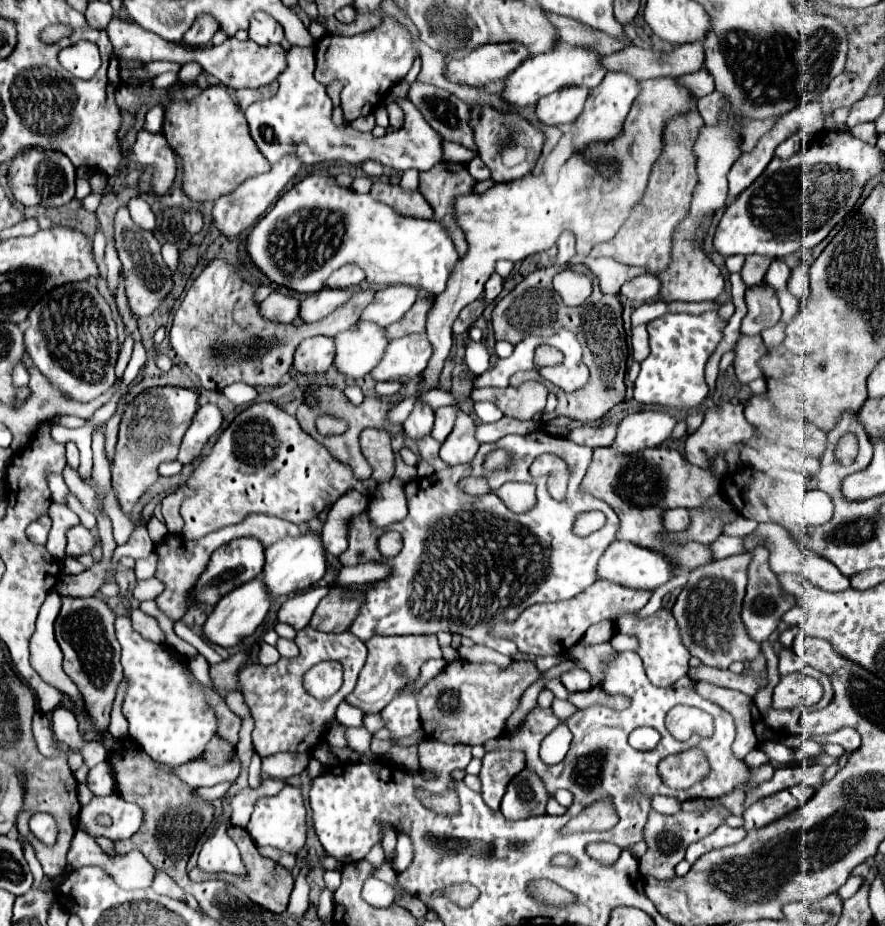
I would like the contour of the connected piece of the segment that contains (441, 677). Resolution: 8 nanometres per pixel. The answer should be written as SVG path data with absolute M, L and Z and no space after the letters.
M467 659L447 663L437 677L415 693L425 735L463 745L483 745L489 739L501 737L505 721L517 709L525 689L539 681L539 673L533 661L513 661L505 669L493 663L469 663Z

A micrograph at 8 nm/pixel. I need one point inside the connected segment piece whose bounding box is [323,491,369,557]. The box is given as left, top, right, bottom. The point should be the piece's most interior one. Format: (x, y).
(336, 529)

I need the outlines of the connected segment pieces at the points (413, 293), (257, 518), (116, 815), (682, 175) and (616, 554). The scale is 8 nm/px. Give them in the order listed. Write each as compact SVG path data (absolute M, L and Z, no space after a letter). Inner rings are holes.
M405 285L383 287L375 293L375 299L369 303L369 307L365 307L361 319L387 327L397 319L401 319L415 305L417 299L419 299L417 287L405 287Z
M249 515L247 519L243 519L237 525L231 527L223 527L219 531L213 531L209 535L205 535L203 539L195 539L195 541L187 541L181 535L169 535L165 537L159 545L155 545L155 553L159 555L159 563L157 563L157 579L161 579L165 583L165 591L155 599L159 609L167 613L167 617L181 619L191 607L195 607L195 601L191 597L191 593L195 591L197 579L205 573L205 567L211 559L211 553L215 549L219 549L221 545L239 539L239 537L255 537L261 533L261 529L285 529L285 535L299 535L299 527L295 523L289 523L285 519L279 517L271 517L271 515Z
M113 793L107 797L93 797L89 805L81 809L81 831L95 838L104 836L112 842L133 836L143 825L143 811L135 803L121 799L121 795ZM97 815L109 815L113 819L111 827L99 827Z
M697 111L671 119L665 125L665 147L659 161L653 165L643 201L635 207L631 217L611 241L593 247L591 257L613 257L623 265L643 267L651 275L661 273L665 271L665 267L669 267L673 235L681 225L681 219L689 215L693 191L697 187L697 159L693 155L693 143L697 141L697 135L703 125L705 123Z
M613 541L597 567L599 579L609 579L633 589L655 589L659 585L665 585L669 579L675 577L675 569L677 569L675 561L669 559L665 553L629 541Z

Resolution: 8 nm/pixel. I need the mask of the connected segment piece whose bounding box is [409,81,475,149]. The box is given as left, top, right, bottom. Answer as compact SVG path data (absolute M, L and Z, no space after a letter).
M411 83L409 87L411 103L421 111L425 121L445 139L469 149L475 149L473 131L467 125L469 107L449 91L441 91L433 85Z

